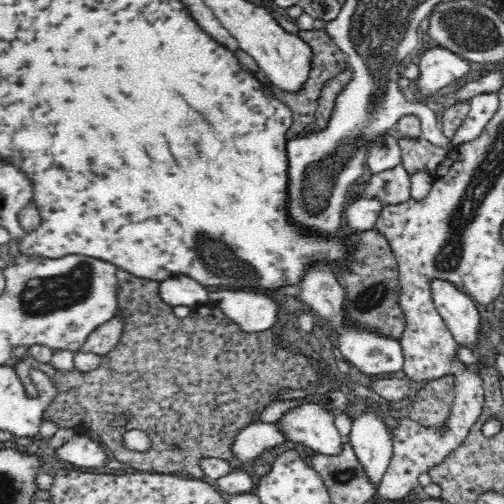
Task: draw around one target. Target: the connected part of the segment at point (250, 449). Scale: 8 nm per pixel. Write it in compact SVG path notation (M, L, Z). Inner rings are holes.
M258 421L238 432L231 447L236 460L248 462L250 458L259 456L264 451L281 445L286 440L279 422Z

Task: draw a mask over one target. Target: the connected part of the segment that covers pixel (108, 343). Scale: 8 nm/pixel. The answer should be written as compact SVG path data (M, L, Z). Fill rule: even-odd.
M118 308L117 313L112 318L102 322L96 330L89 334L86 342L81 346L81 351L98 355L110 352L118 344L124 325L123 313Z

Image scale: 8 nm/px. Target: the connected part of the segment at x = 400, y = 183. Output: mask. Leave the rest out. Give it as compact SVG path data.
M400 164L392 170L372 175L364 185L358 187L358 193L362 199L374 198L385 205L397 205L410 199L410 177Z

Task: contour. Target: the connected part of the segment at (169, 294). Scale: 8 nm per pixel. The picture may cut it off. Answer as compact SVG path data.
M173 276L159 283L160 297L166 304L176 306L195 306L208 304L209 292L197 280L188 276Z

